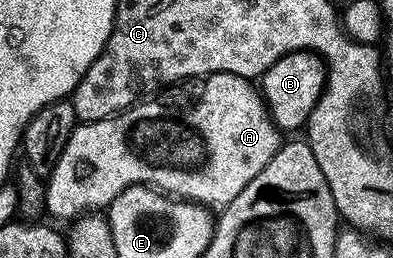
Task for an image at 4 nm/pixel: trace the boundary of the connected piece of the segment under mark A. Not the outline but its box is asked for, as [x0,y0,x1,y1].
[44,72,283,222]

